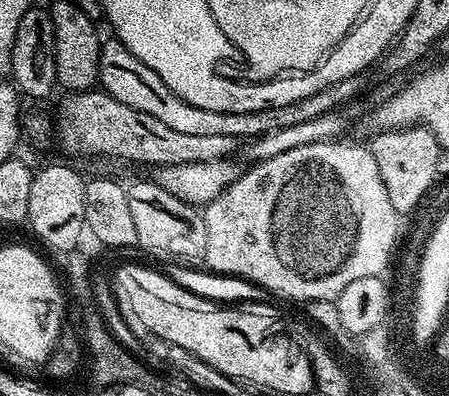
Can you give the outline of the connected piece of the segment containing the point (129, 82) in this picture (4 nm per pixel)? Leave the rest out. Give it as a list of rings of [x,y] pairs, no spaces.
[[[108,37],[102,40],[99,48],[99,81],[98,86],[102,90],[108,91],[117,101],[122,101],[125,105],[130,105],[132,109],[141,109],[141,113],[150,113],[151,116],[157,117],[157,121],[165,121],[165,126],[180,133],[190,133],[199,136],[227,135],[228,137],[237,136],[241,141],[255,139],[258,135],[265,135],[279,129],[289,129],[289,125],[301,125],[305,121],[313,121],[313,117],[321,117],[329,111],[338,110],[353,98],[361,87],[362,78],[360,76],[345,77],[345,81],[337,81],[334,85],[328,85],[327,88],[321,89],[318,93],[313,93],[313,97],[304,97],[302,101],[293,101],[290,105],[273,105],[269,109],[257,109],[257,113],[216,113],[213,109],[197,109],[197,105],[189,105],[189,101],[181,101],[145,61],[140,61],[138,57],[133,57],[129,49],[121,40]]]

